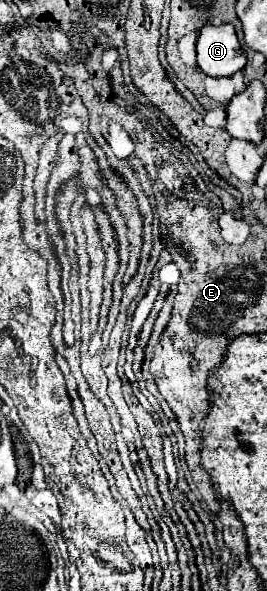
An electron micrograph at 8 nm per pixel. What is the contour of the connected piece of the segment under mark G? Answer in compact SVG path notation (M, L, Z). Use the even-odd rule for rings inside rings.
M203 25L197 39L197 65L205 75L229 77L247 61L233 25Z

